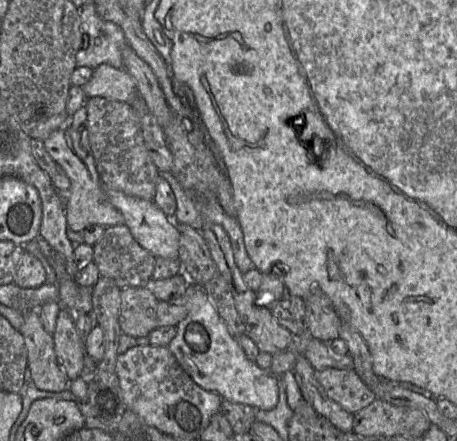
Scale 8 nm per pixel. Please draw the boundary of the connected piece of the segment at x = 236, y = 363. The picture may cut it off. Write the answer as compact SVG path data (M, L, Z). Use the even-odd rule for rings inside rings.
M203 286L189 299L188 315L177 325L177 334L168 348L196 384L206 391L220 395L222 400L262 410L272 410L277 406L278 375L271 369L260 368L256 362L248 359Z

